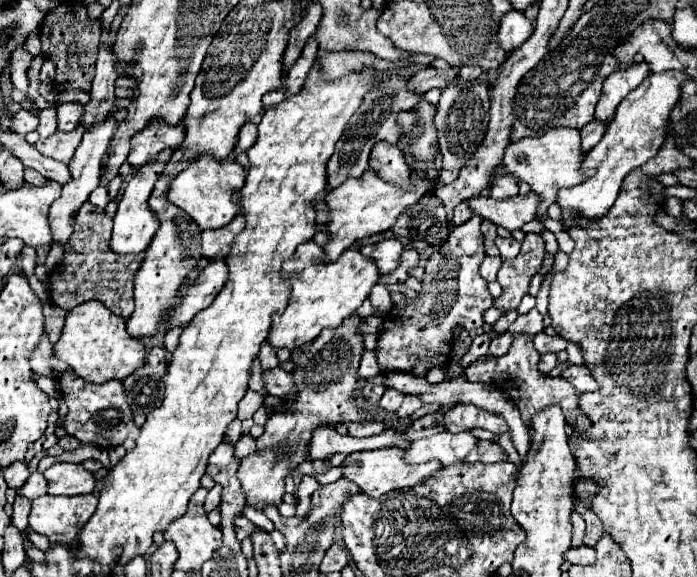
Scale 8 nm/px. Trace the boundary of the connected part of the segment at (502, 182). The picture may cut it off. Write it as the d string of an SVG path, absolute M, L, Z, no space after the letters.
M509 175L499 177L497 183L493 183L493 187L489 191L489 195L493 199L507 199L507 197L513 197L517 193L519 193L519 183L513 177L509 177Z

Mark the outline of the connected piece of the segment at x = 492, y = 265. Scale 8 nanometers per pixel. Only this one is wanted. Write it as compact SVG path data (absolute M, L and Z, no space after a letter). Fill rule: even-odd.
M485 255L483 263L481 263L481 277L485 281L495 281L499 267L501 267L501 257L489 257L489 255Z

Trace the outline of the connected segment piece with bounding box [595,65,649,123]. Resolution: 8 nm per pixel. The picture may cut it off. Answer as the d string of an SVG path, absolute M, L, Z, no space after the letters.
M631 65L627 69L619 69L607 77L607 83L603 85L603 95L595 109L595 119L609 123L615 117L617 105L641 85L641 81L649 75L647 65Z

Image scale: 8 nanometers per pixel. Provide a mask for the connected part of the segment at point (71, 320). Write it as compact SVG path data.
M85 301L67 313L63 333L55 345L55 355L69 363L73 373L89 383L105 383L111 379L123 381L143 365L145 351L145 343L127 333L125 319L113 315L103 303L95 301Z

